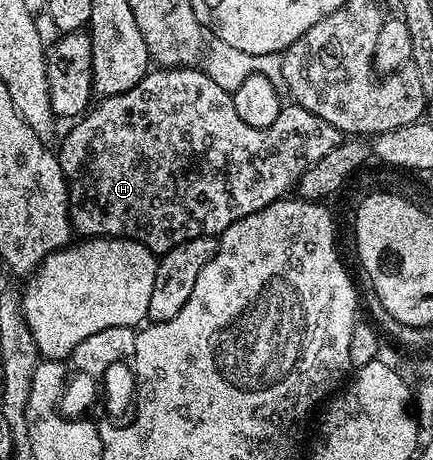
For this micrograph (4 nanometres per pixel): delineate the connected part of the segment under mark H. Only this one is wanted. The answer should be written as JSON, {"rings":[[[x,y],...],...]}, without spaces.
{"rings":[[[180,67],[177,69],[152,68],[152,73],[140,76],[129,91],[121,91],[104,96],[103,102],[92,104],[82,117],[74,122],[75,125],[67,133],[63,146],[58,146],[57,156],[61,163],[61,171],[67,180],[67,206],[71,216],[74,232],[87,237],[127,237],[131,241],[149,247],[152,253],[162,255],[169,252],[177,243],[185,243],[189,239],[198,237],[215,237],[230,227],[237,219],[245,219],[245,215],[253,215],[275,201],[286,198],[292,192],[293,186],[299,181],[307,169],[317,164],[319,159],[325,158],[329,152],[337,148],[345,140],[344,134],[337,127],[325,123],[313,111],[305,111],[305,107],[294,103],[287,103],[280,108],[277,119],[269,123],[269,127],[249,127],[237,115],[233,107],[231,94],[227,93],[209,75],[199,67]]]}

